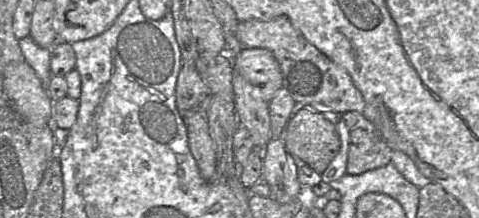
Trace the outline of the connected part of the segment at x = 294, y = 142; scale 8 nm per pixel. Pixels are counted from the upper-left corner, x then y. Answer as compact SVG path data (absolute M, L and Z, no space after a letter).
M310 105L290 116L281 139L291 156L303 160L320 175L340 149L335 125Z

